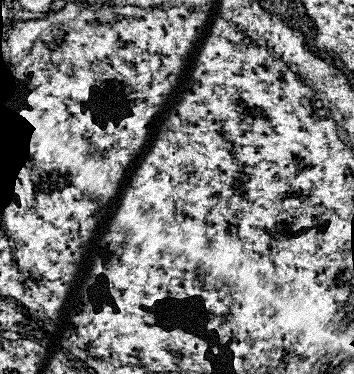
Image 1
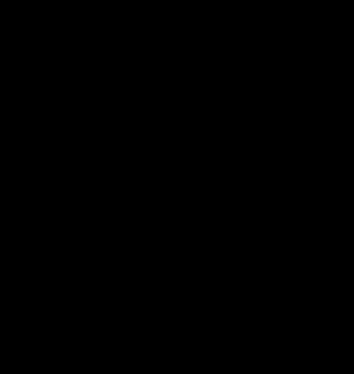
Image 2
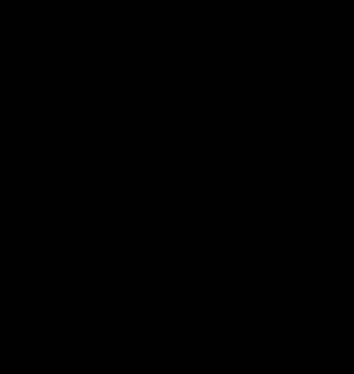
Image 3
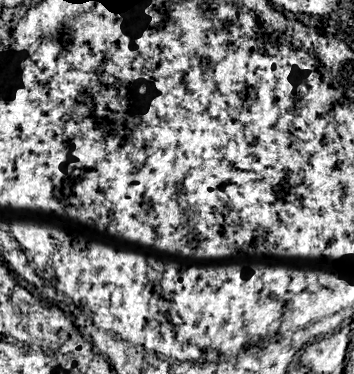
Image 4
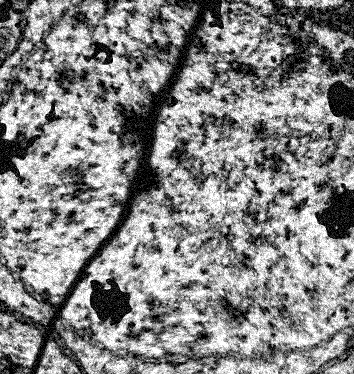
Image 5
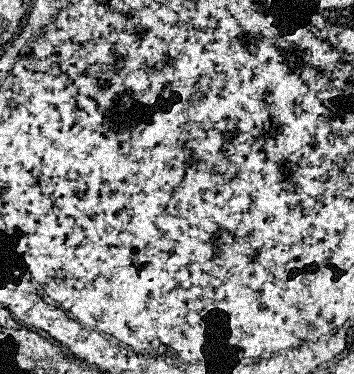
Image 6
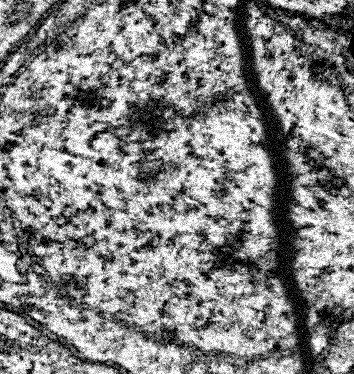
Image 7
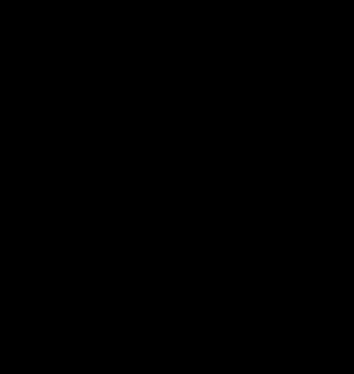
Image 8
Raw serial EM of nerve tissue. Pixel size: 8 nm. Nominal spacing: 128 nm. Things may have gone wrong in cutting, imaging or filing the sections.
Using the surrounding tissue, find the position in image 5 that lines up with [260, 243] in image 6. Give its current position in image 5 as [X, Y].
[249, 230]

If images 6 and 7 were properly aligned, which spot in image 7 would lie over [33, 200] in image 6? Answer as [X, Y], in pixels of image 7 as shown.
[36, 202]

